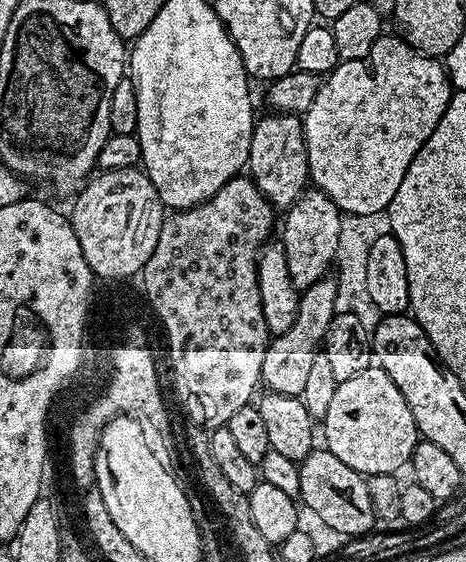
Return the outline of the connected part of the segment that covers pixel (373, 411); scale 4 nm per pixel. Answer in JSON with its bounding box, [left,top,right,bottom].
[320,366,420,477]

